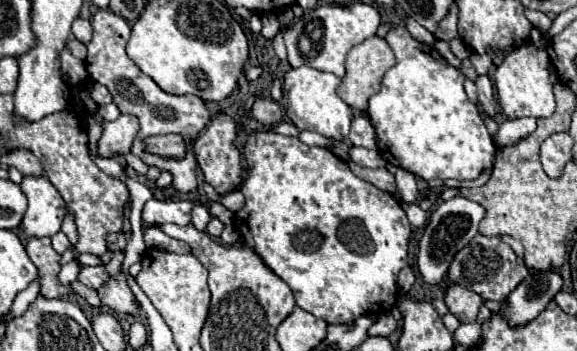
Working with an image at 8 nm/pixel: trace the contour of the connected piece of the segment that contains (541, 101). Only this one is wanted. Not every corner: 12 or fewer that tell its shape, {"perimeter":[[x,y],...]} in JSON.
{"perimeter":[[532,43],[496,69],[510,119],[550,117],[550,59]]}

